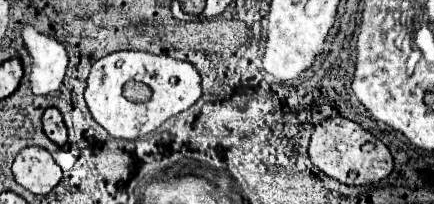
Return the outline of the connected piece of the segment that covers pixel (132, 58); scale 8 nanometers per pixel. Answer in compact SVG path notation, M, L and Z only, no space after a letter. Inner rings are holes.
M116 51L92 65L88 85L84 91L86 105L98 125L102 125L112 137L136 139L152 133L170 117L186 111L202 97L202 77L188 61L178 61L168 55L152 55L142 51ZM128 81L142 81L152 87L152 99L146 103L130 103L122 95L122 87Z

